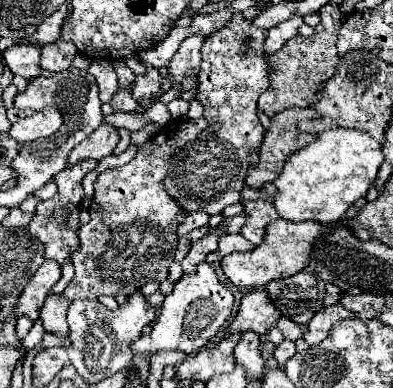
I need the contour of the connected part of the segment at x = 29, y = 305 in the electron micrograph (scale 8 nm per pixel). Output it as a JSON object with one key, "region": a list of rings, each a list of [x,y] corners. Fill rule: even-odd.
{"region":[[[44,260],[44,264],[38,268],[38,272],[32,276],[32,280],[28,282],[28,286],[20,296],[20,302],[16,306],[16,318],[28,314],[32,320],[36,320],[40,316],[40,308],[46,296],[50,294],[52,286],[58,280],[60,280],[60,266],[56,266],[56,262],[52,260]]]}

